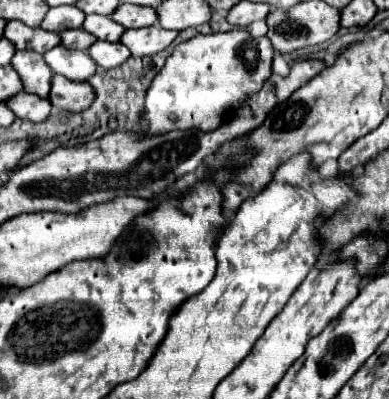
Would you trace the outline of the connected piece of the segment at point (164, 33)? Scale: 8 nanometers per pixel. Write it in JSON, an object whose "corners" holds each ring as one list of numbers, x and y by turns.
{"corners":[[153,24,149,28,137,28,137,30,125,30,125,36,121,36,121,44,125,44,131,52,131,56,151,56,161,50,165,50,173,40,177,32,165,30,159,24]]}

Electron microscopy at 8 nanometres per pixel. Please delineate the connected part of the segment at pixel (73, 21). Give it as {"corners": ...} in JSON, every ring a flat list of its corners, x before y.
{"corners":[[57,6,47,12,41,22,41,28,49,32,61,32,67,28,81,28,85,14,77,6]]}

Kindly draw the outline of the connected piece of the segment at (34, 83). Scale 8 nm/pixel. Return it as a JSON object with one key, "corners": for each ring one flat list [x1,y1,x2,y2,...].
{"corners":[[29,50,15,52,15,56,11,60,11,66,17,70,25,92,33,92,37,96,49,94,53,72,49,70,49,66,45,64,41,54,29,52]]}

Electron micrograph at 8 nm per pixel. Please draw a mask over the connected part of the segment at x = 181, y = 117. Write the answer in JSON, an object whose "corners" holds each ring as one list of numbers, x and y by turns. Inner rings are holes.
{"corners":[[235,28,223,34,197,34,191,40,179,44,167,58,163,70,153,78,147,96,143,120,147,122,143,134,157,136,171,130,215,130,235,110,245,102,249,94,263,88,265,80,271,76,273,46,263,38,251,38,247,30],[257,44,257,54,245,54]]}

